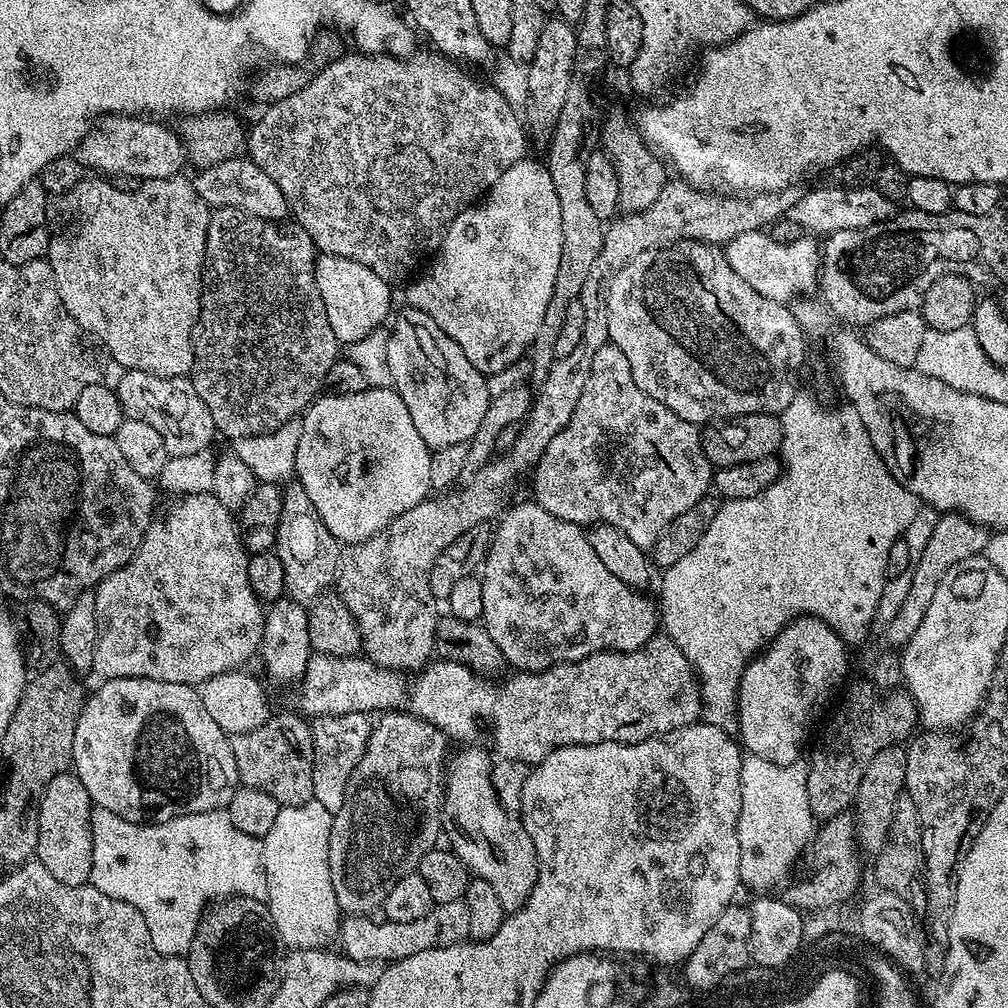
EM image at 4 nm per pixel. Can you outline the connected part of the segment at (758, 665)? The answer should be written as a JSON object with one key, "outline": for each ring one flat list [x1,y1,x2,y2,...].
{"outline":[[801,616,786,625,746,666,744,677,740,679,738,693,738,721,740,732,748,743,747,751,757,756,765,756,777,762,796,762,800,756,800,744,809,743,812,723,820,716,820,711,828,704,832,691,844,680,848,672,848,652,844,639,825,620,816,616]]}

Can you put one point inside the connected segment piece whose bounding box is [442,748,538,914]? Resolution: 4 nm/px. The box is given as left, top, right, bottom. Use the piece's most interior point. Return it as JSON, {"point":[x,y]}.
{"point":[493,843]}

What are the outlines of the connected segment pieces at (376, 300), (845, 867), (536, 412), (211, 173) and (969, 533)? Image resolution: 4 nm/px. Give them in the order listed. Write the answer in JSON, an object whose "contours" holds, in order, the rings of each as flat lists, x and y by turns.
{"contours":[[[320,252,316,257,314,278,318,282,318,294,322,294,322,306,326,306,326,318,330,318,330,330,334,330,334,338,341,345,351,346,377,331,383,325,380,323,384,319,387,321,393,311,393,285,378,278,378,274,374,274,370,266,362,266,362,262]],[[851,811,838,814,834,818,823,821,815,829,814,835,806,849,806,872,812,877,812,884,791,885,791,899,795,902,812,907,816,904,831,903,840,897,849,896,853,885,856,885,858,855,858,837,856,822]],[[669,182,646,210,624,212,605,227,602,254,598,254,590,269,579,298,586,314,582,338,571,354,552,363,546,382,539,385,538,395,528,409,514,446,471,473,469,480,472,481,465,488,457,487,423,500,418,506,406,510,406,514,391,520,376,536,351,545,343,553,338,594,356,616,362,652,367,659,380,668,391,668,405,674,419,672,433,659,438,601,430,590,430,570,450,542,466,534,466,530,491,521,491,516,495,517,501,511,500,503,508,492,508,483,524,471,535,469,546,446,550,446,550,438,574,418,578,398,582,398,586,378,590,378,590,366,594,366,594,354,610,342,608,283,616,277,618,270,638,258,638,254,651,248,662,248,665,244,676,244,679,240,723,246,738,238,738,234,767,229,769,224,793,208,801,195,801,189,793,186,781,192,758,192,745,198,740,194,699,192,690,184]],[[237,158,218,162,209,168,201,168,195,173,194,183,202,202,206,202,209,209,233,208,242,210,251,216,257,216,263,220,275,220,284,222,289,219,290,209,282,190,278,190,278,182,270,178,250,158]],[[945,512,937,515,934,534,926,542,926,546,915,557,914,563,910,568,910,590,906,594,906,602,890,618,888,624,883,625,884,640,889,649,897,649,899,646,907,644,908,640,918,630,918,622,926,618,926,606,930,606,930,601,934,599,934,590,938,590,938,582,960,560,965,560,971,556,978,556,983,553,990,532,981,526,975,524,970,518,966,518,961,512]]]}

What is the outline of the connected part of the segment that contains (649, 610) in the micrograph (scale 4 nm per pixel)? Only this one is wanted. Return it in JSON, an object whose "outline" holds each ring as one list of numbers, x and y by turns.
{"outline":[[535,502,516,504,508,513,506,512,499,517,500,525,495,525,492,542,488,545,488,556,482,565,482,623,490,638,494,638,498,650,502,650,505,661,509,665,513,664,513,669,522,672,545,672,556,664,569,664,595,652,633,652,644,645,651,636,657,635,657,605,653,601,651,604,645,593,637,592,635,588,622,582,622,578,614,578,614,574,606,570,602,558,598,558,594,546,590,546,588,532,581,525,566,522,562,518,554,518,554,514,542,510,542,506]]}

